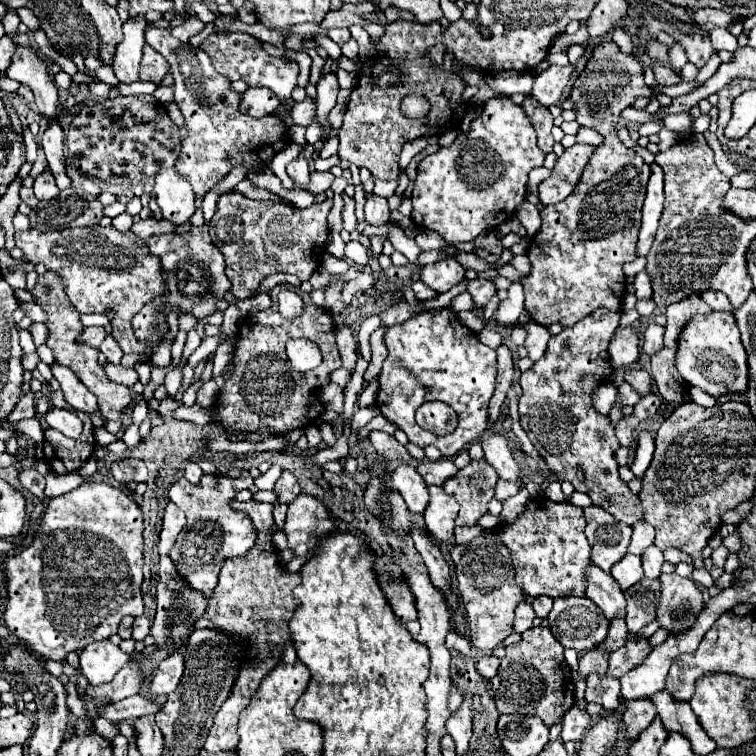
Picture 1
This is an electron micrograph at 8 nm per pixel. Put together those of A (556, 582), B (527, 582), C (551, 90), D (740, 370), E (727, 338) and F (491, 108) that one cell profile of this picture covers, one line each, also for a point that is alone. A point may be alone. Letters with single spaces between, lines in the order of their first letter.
A B
C
D E
F

